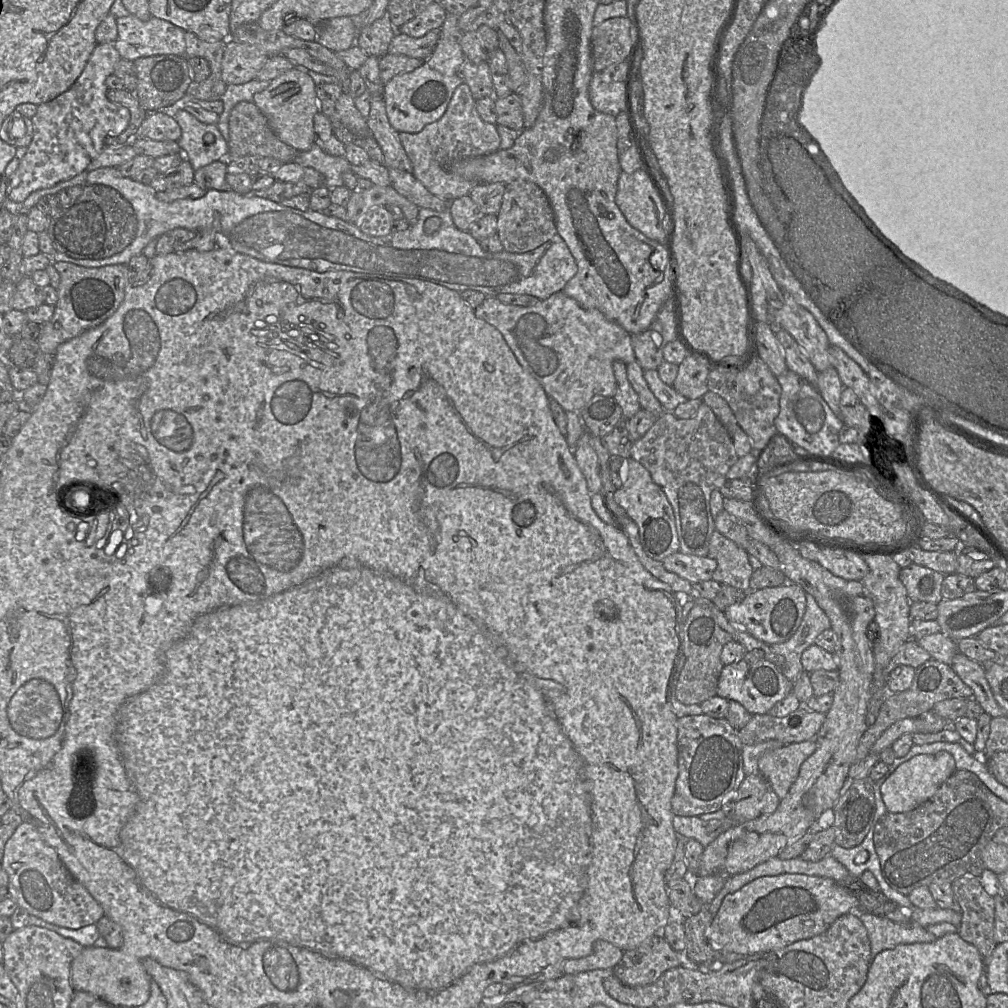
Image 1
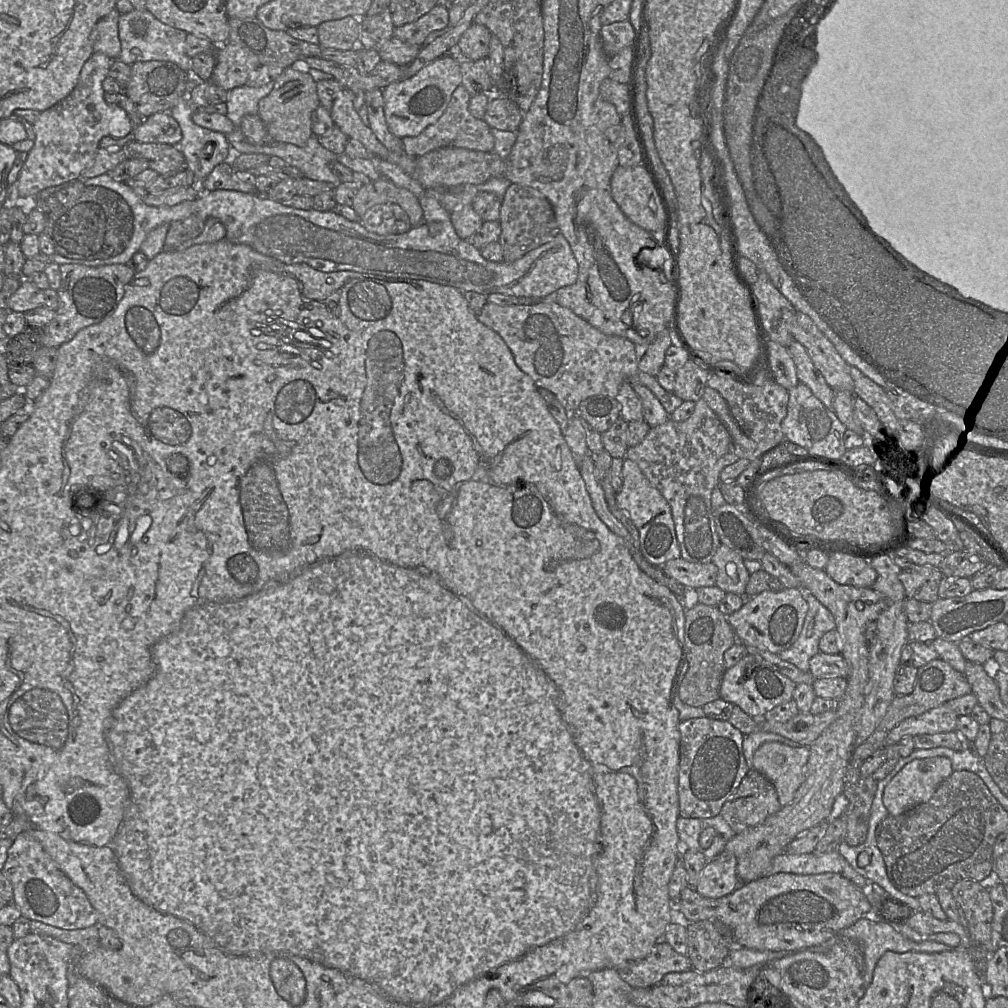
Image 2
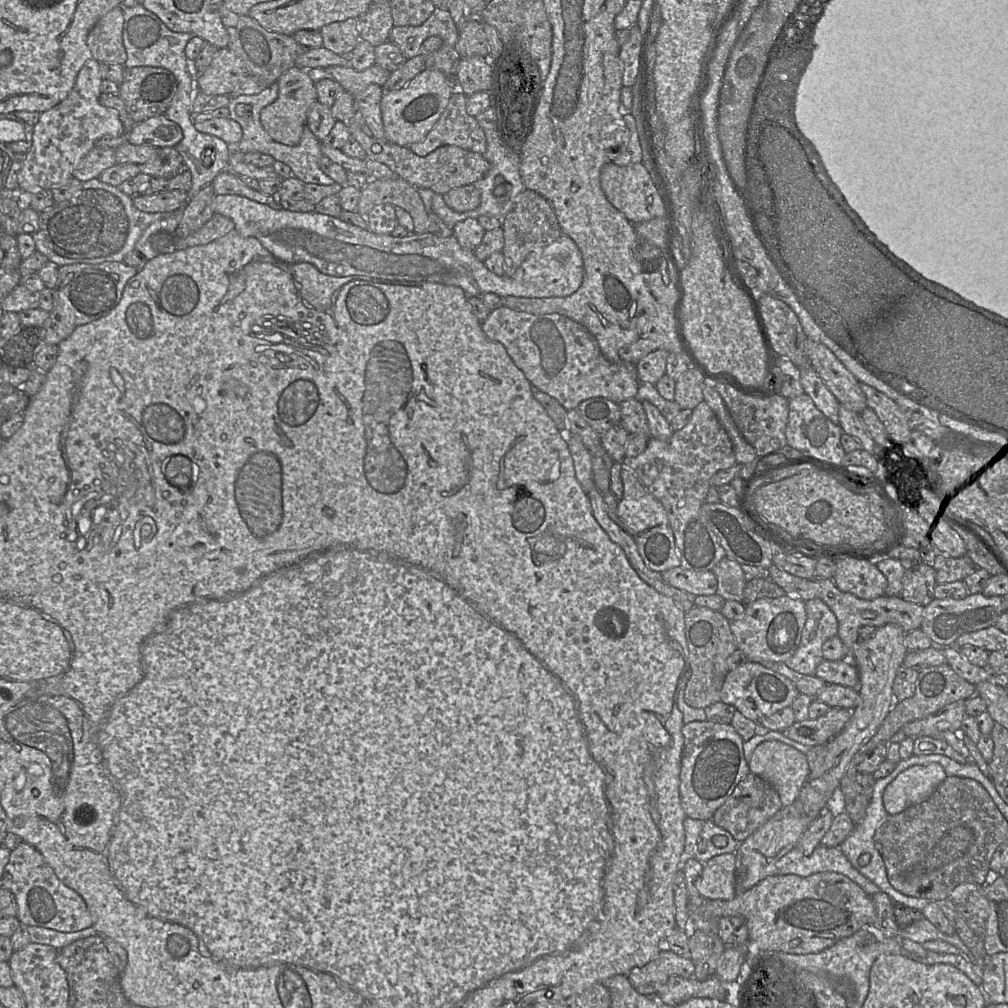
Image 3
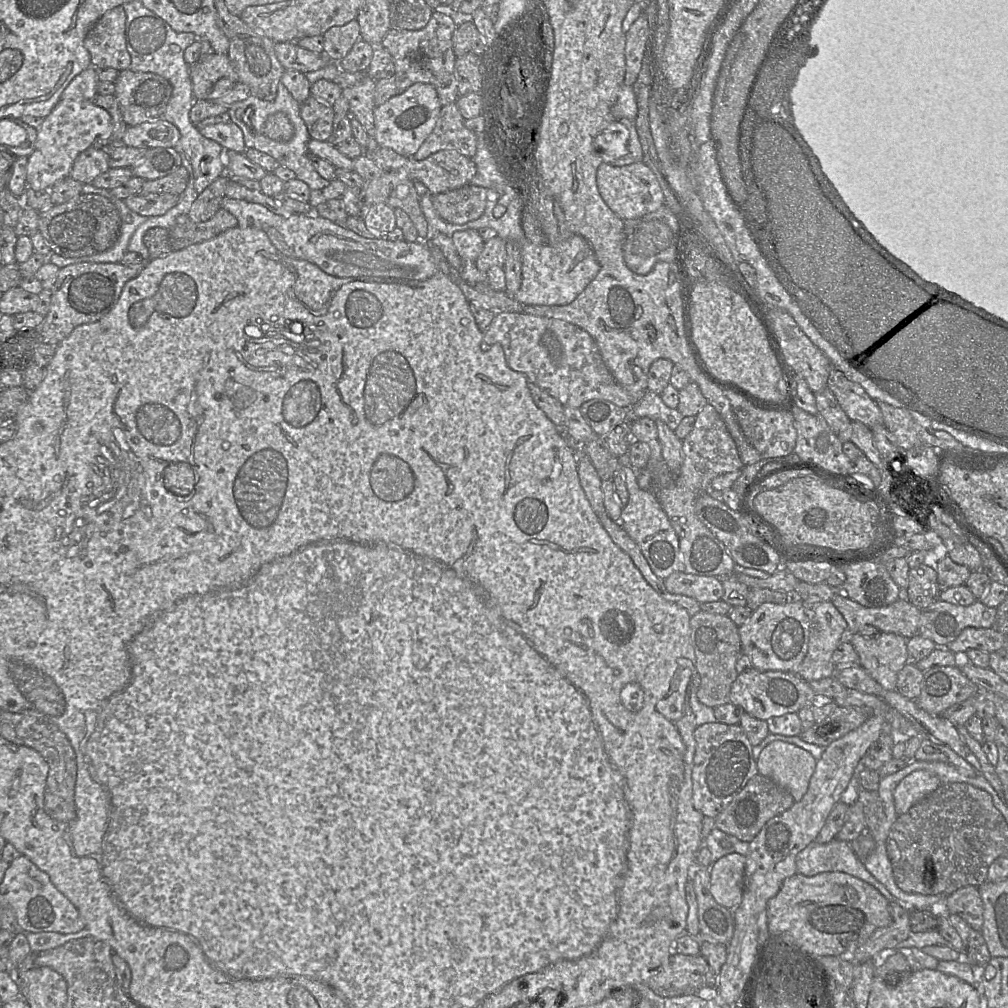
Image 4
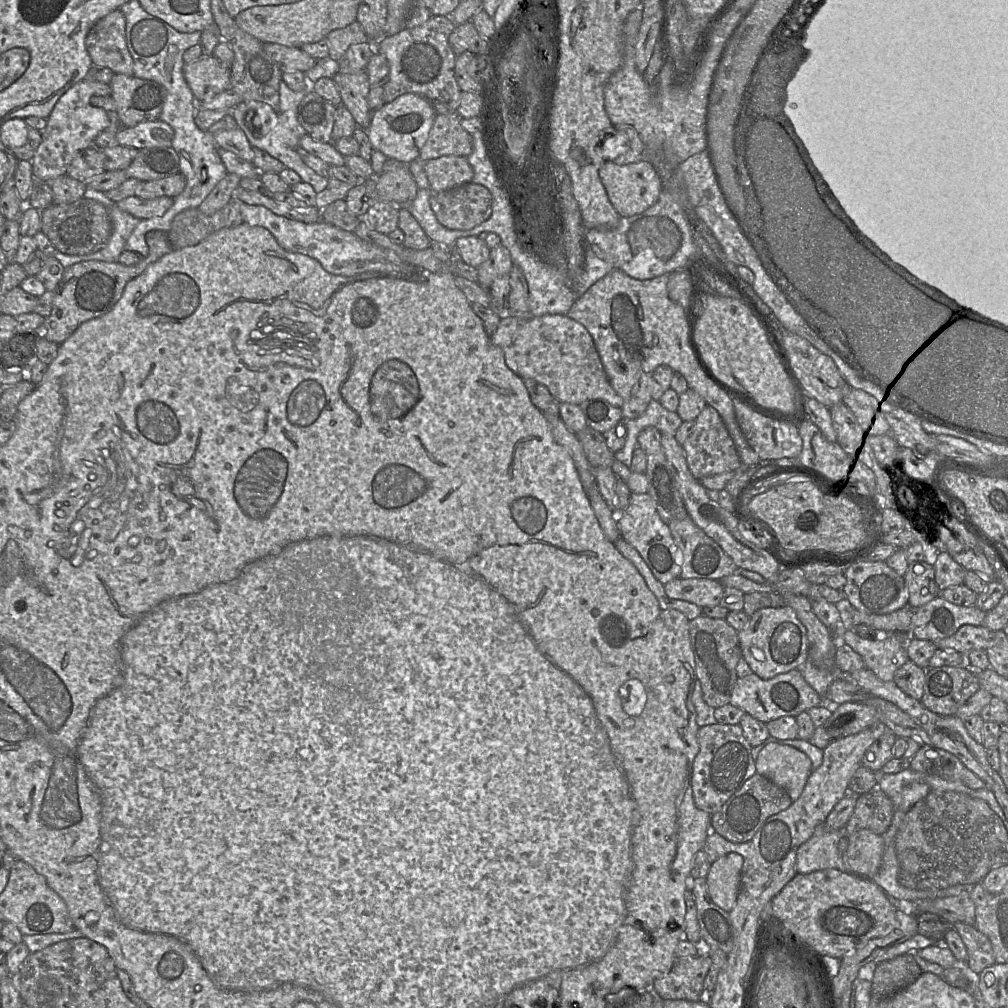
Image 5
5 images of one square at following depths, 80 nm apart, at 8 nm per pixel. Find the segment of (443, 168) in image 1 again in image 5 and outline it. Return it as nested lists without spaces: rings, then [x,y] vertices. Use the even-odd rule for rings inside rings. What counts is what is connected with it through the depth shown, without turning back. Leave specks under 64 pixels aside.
[[[457,112],[437,114],[419,158],[427,162],[442,156],[468,157],[473,151],[472,135],[461,126]]]

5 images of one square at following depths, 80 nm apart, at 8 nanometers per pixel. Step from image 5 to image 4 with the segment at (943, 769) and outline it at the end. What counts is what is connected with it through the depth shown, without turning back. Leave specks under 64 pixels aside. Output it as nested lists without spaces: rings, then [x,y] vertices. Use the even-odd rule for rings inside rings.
[[[927,738],[921,740],[921,744],[914,756],[919,761],[939,761],[954,766],[962,774],[975,777],[978,772],[961,756],[951,748],[943,744],[936,744]]]

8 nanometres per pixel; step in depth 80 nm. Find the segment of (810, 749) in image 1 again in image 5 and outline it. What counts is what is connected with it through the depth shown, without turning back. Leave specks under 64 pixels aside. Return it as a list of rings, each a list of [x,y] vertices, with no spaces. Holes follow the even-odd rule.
[[[770,743],[755,760],[756,773],[784,789],[795,801],[801,795],[812,772],[810,758],[788,745]]]

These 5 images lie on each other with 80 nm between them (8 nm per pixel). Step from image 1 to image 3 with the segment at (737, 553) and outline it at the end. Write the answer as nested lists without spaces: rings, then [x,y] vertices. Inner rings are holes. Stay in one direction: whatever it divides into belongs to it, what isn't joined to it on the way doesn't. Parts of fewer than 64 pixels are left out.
[[[724,557],[712,571],[717,578],[717,594],[726,601],[742,602],[747,581],[741,564]]]

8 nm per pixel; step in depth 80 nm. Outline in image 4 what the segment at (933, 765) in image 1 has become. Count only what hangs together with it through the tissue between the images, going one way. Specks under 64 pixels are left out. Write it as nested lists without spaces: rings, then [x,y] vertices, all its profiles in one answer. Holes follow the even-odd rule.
[[[916,770],[903,778],[893,792],[897,815],[906,813],[913,805],[930,795],[941,785],[939,778],[926,770]]]

